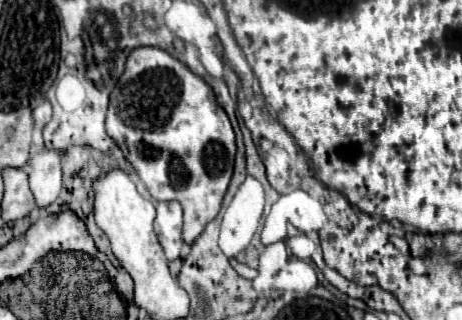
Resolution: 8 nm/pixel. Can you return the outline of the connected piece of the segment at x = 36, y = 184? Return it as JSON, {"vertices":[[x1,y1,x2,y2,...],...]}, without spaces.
{"vertices":[[51,148,35,152,29,160,29,184,37,206,55,202,61,190,61,154]]}

